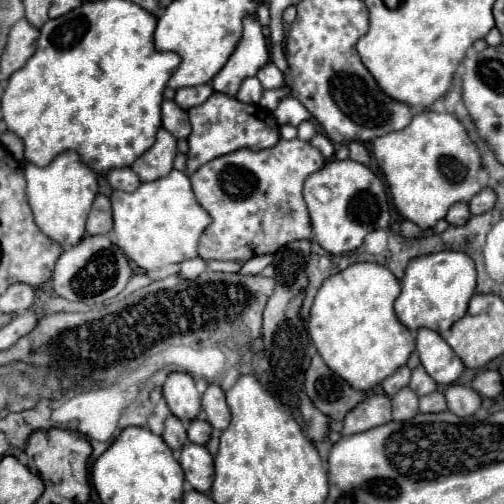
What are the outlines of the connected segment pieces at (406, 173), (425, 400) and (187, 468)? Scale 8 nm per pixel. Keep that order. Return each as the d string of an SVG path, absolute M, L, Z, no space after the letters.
M422 112L398 132L390 132L372 142L372 154L390 186L396 210L420 228L434 228L448 208L456 202L468 202L482 190L478 172L482 156L468 138L462 122L450 112Z
M438 390L420 398L420 412L444 412L444 410L446 410L446 400L444 394Z
M186 444L180 452L180 466L186 474L186 480L198 492L208 492L214 480L214 462L206 446Z

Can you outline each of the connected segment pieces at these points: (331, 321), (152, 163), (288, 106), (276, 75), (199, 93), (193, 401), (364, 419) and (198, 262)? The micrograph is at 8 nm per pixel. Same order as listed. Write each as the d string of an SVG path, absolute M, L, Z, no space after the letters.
M356 262L330 276L320 286L307 320L307 330L322 360L356 390L372 390L396 368L404 366L414 352L414 334L400 324L394 312L394 300L400 294L400 282L388 268L376 262Z
M160 128L158 134L156 134L156 142L152 144L152 148L148 148L132 164L132 170L140 176L142 182L152 182L156 178L168 176L168 172L170 172L170 154L172 154L172 160L178 154L176 138L168 130Z
M284 98L272 114L276 116L276 122L278 124L298 126L300 122L310 120L310 112L296 98Z
M268 62L266 66L260 68L258 80L262 82L262 86L264 86L266 90L268 90L268 88L280 88L280 86L284 86L284 74L282 74L272 62Z
M208 84L204 86L192 86L192 88L180 88L176 92L176 104L184 110L188 108L194 108L194 106L200 106L208 96L212 94L212 88Z
M172 372L164 382L164 400L170 412L182 422L190 422L200 414L200 392L186 372Z
M374 394L368 400L360 402L348 416L344 418L344 430L342 434L356 434L364 432L382 424L388 424L392 420L392 408L390 408L390 398L384 394Z
M194 258L194 260L184 260L184 262L178 266L176 274L178 274L180 278L184 278L184 280L194 280L194 278L200 276L204 270L206 270L206 262L204 262L202 258Z

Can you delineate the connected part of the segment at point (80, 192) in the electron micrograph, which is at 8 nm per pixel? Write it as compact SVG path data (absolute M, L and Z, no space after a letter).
M62 152L44 168L26 164L24 174L28 182L28 202L40 230L62 246L78 244L84 238L84 224L98 194L98 174L92 172L76 152Z

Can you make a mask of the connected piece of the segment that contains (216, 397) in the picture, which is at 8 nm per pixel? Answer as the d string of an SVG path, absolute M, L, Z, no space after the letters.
M210 384L208 390L202 396L202 410L206 414L206 420L216 430L224 430L230 424L230 412L228 404L224 400L224 392L218 384Z

